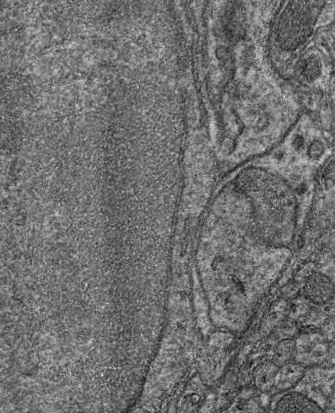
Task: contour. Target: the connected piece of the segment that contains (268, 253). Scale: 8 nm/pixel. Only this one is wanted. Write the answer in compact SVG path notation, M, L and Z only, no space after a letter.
M235 182L227 184L210 208L195 253L214 328L241 335L292 254L290 246L273 246L260 237L251 200Z

